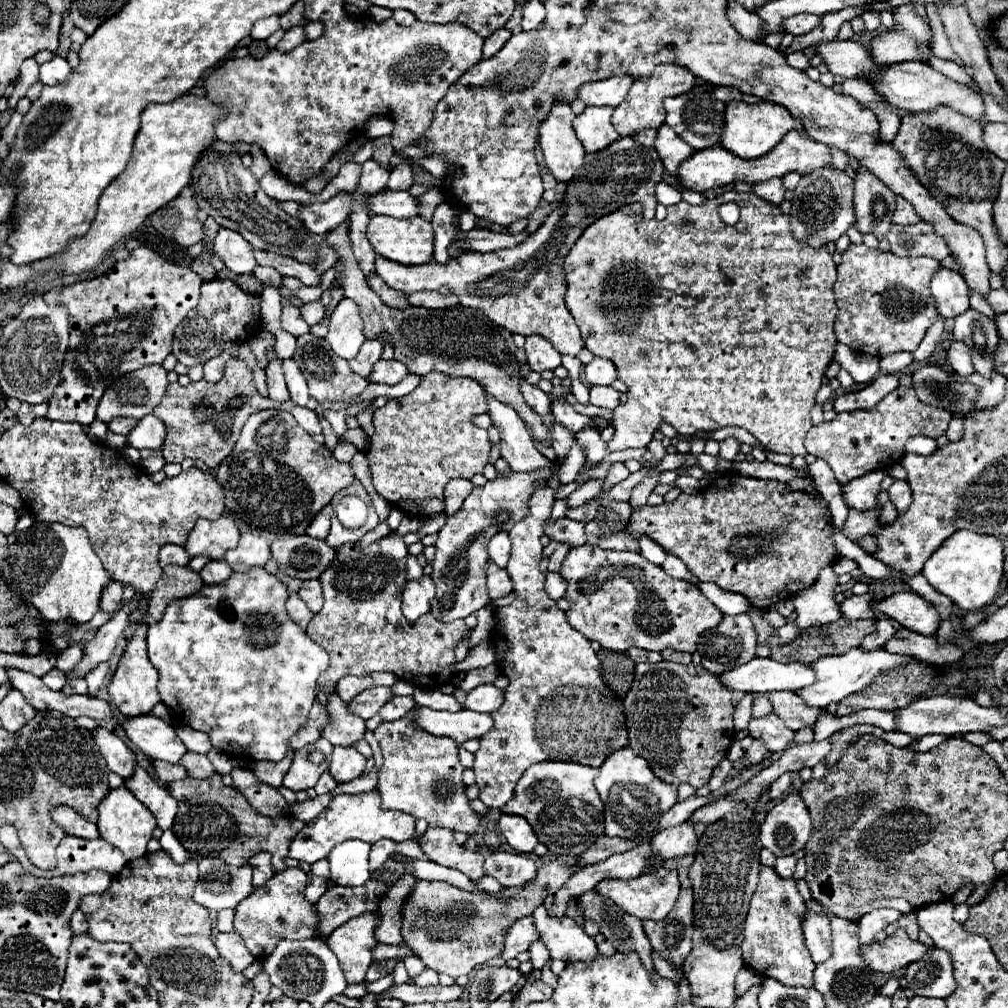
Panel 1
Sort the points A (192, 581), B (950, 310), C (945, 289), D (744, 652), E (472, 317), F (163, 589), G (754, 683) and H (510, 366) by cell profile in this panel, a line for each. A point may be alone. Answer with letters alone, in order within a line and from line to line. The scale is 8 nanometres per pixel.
A F
B C
D
E H
G

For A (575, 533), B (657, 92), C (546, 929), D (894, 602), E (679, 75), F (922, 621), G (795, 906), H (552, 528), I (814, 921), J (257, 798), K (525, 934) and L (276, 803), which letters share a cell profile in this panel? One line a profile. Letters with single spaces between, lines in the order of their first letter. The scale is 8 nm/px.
A H
B E
C
D F
G
I
J L
K

